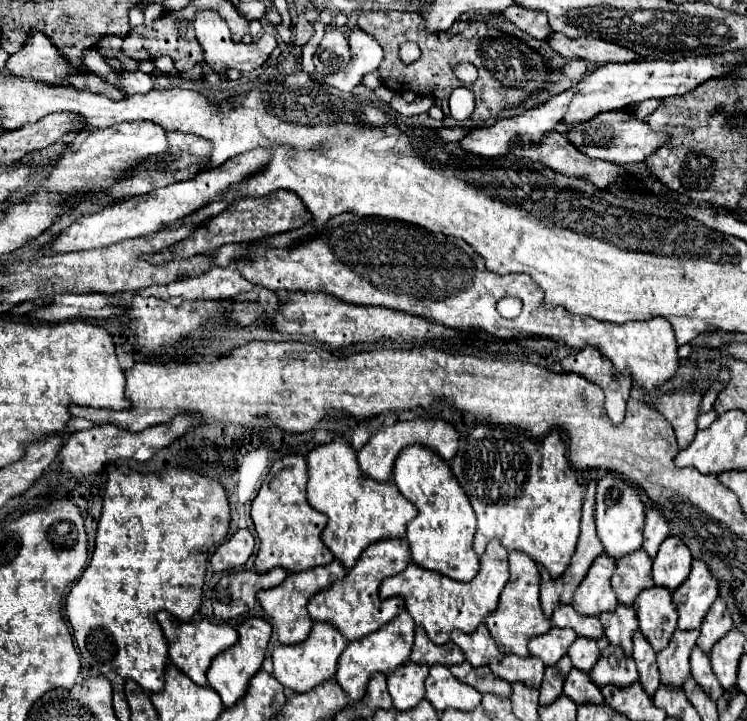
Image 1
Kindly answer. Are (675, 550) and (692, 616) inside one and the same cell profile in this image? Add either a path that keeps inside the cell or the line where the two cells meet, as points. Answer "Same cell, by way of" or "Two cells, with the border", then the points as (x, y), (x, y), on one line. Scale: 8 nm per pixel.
Two cells, with the border (672, 594), (687, 579), (692, 570), (693, 560)

